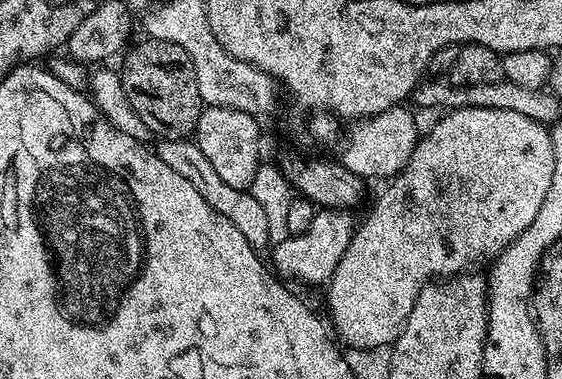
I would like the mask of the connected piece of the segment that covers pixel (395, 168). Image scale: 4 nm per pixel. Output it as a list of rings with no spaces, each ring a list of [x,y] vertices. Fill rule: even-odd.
[[[399,104],[384,112],[369,118],[359,118],[346,134],[346,151],[340,155],[340,161],[348,172],[360,176],[364,180],[383,178],[389,180],[401,174],[408,164],[412,152],[418,147],[420,129],[414,119],[413,109],[405,110],[405,105]]]

